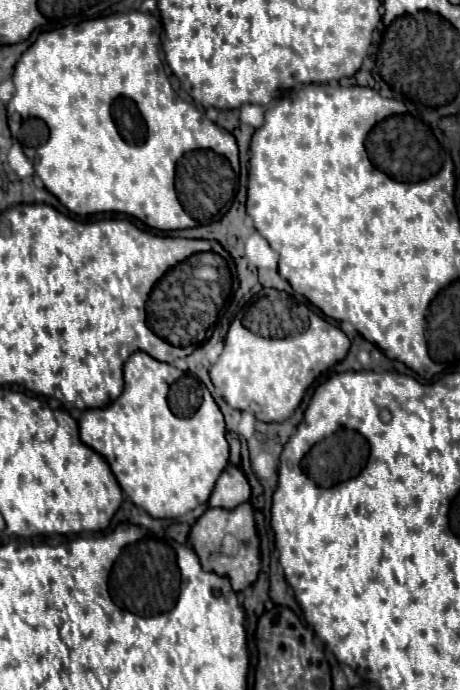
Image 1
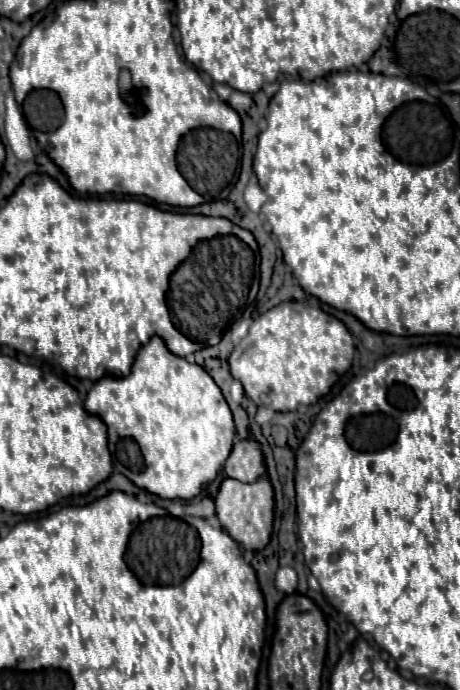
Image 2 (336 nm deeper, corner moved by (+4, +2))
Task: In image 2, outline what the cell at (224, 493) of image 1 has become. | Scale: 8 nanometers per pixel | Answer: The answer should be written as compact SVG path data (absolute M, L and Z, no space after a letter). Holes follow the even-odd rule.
M254 438L238 440L224 464L224 476L240 482L254 482L266 472L264 454Z

